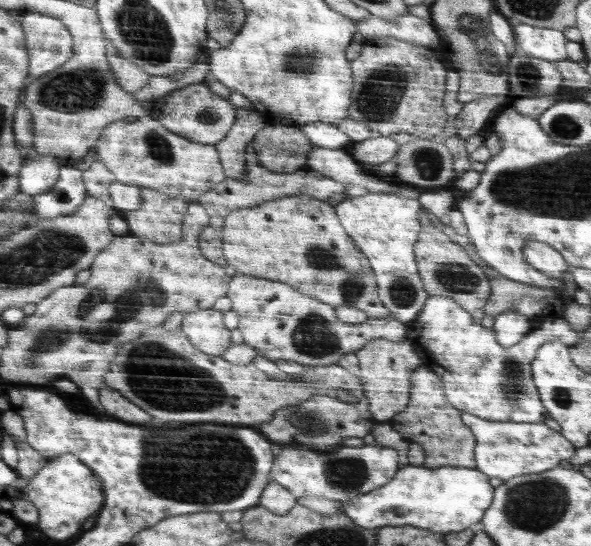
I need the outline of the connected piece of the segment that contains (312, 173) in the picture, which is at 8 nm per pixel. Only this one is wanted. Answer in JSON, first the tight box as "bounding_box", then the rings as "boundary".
{"bounding_box":[196,143,346,267],"boundary":[[[249,143],[247,149],[247,174],[244,175],[244,178],[226,177],[215,189],[209,190],[205,195],[196,199],[196,202],[200,203],[210,216],[210,222],[204,227],[204,233],[198,239],[199,249],[213,263],[219,263],[221,267],[225,267],[228,264],[228,260],[224,258],[224,252],[222,251],[222,235],[224,234],[224,222],[227,221],[227,217],[232,211],[239,208],[253,207],[263,202],[297,194],[311,195],[315,199],[320,199],[325,202],[335,194],[341,193],[346,193],[344,184],[331,179],[329,176],[321,175],[315,170],[304,168],[288,173],[267,170],[267,168],[259,164],[256,151],[252,143]]]}

